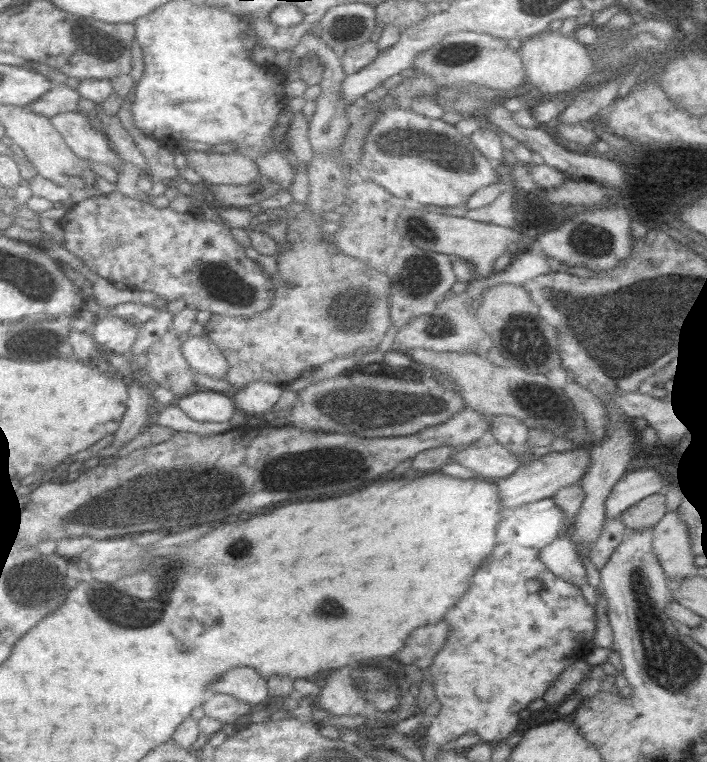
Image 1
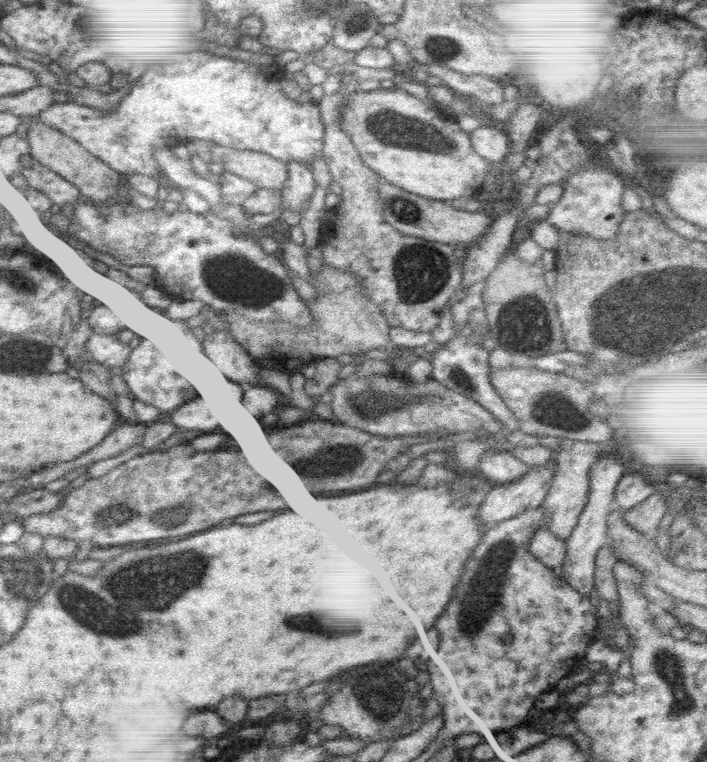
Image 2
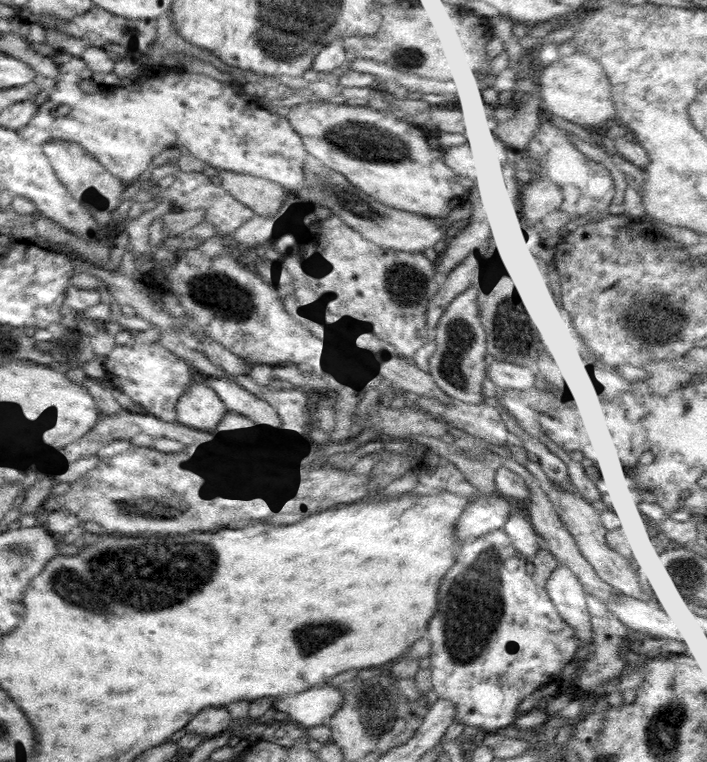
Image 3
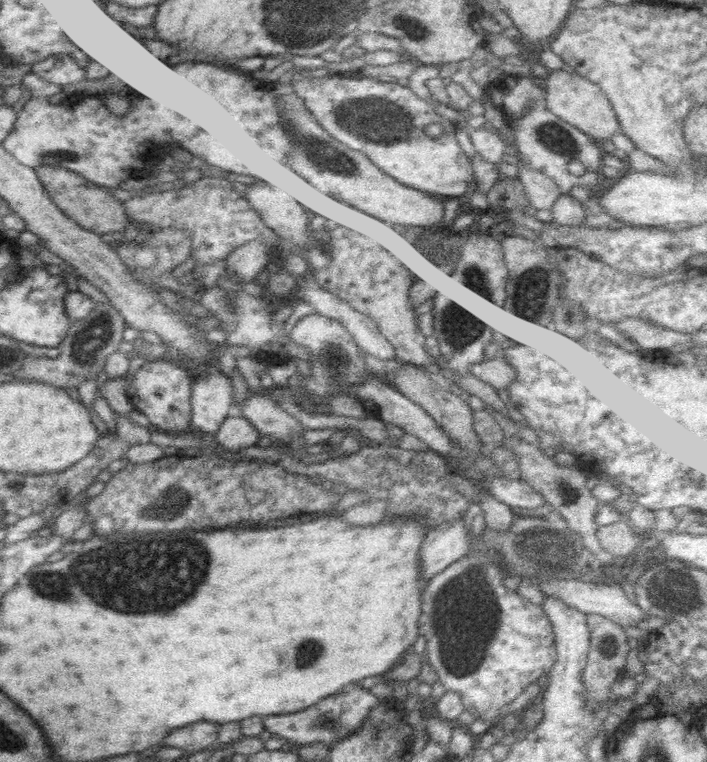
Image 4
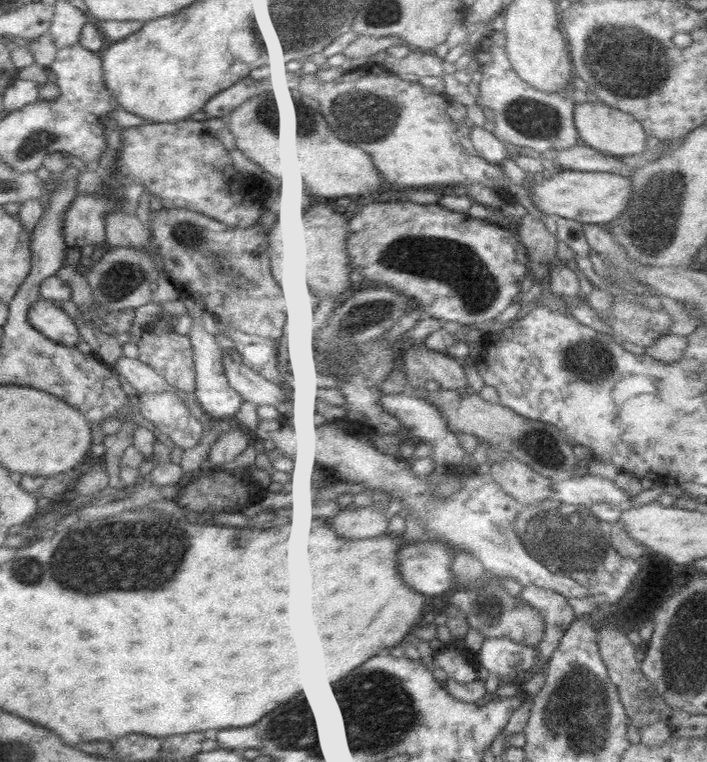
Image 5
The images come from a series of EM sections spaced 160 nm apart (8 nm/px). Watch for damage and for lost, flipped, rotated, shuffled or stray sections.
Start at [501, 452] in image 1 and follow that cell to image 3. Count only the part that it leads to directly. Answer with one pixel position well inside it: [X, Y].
[506, 482]

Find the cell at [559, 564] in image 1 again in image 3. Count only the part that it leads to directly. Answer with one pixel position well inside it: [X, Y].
[518, 529]

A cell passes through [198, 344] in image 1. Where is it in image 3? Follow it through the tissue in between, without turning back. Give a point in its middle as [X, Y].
[236, 399]

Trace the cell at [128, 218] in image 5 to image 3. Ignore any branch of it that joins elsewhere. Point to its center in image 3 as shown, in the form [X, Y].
[86, 181]

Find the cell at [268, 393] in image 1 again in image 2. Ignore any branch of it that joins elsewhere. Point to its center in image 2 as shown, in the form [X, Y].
[258, 401]

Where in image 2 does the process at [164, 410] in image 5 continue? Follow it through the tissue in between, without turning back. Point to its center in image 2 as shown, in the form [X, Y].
[154, 376]

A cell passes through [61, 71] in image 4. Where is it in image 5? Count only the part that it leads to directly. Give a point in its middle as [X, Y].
[66, 20]

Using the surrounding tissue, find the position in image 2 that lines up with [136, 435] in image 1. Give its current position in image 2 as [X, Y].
[126, 444]

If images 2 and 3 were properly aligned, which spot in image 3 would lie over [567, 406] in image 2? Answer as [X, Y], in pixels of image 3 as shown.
[551, 424]

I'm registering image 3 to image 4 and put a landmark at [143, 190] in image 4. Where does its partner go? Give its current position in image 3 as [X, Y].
[147, 178]

